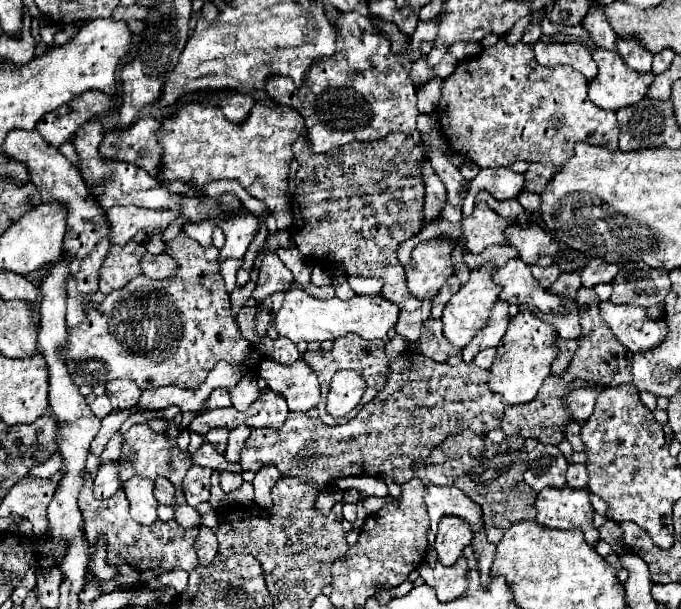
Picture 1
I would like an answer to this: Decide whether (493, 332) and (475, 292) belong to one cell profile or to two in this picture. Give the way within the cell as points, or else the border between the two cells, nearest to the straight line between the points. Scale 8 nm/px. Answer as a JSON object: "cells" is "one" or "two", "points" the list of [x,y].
{"cells":"two","points":[[462,349],[468,346],[473,341],[476,333],[488,324],[493,308],[500,299]]}

